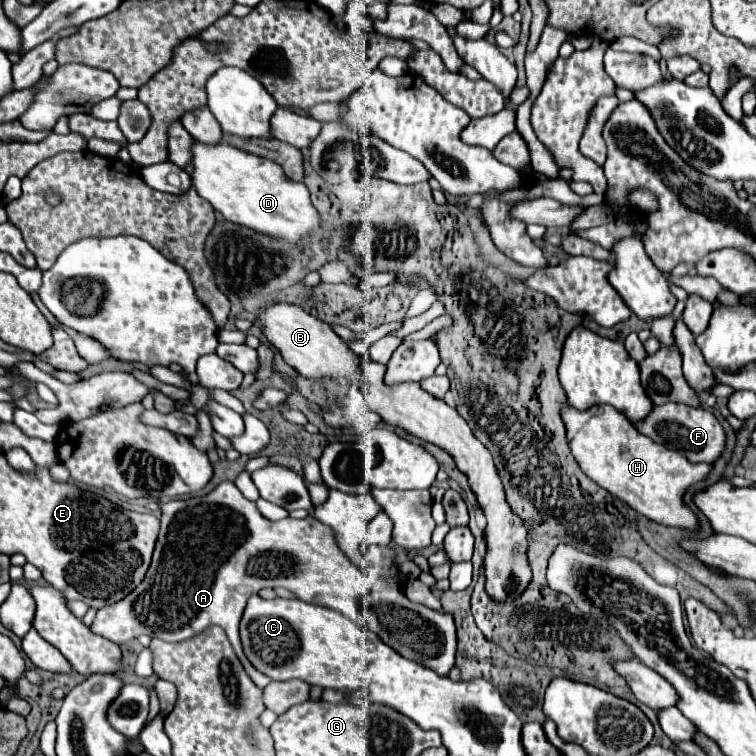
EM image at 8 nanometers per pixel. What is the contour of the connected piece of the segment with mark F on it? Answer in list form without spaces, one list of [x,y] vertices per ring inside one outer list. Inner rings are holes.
[[[665,403],[661,407],[655,407],[653,413],[649,417],[645,417],[645,421],[641,421],[641,425],[635,425],[635,427],[643,435],[649,435],[655,443],[675,449],[691,461],[715,463],[723,455],[725,443],[727,443],[727,435],[723,431],[721,423],[717,421],[717,417],[711,415],[711,411],[693,409],[693,407],[681,405],[681,403]]]

